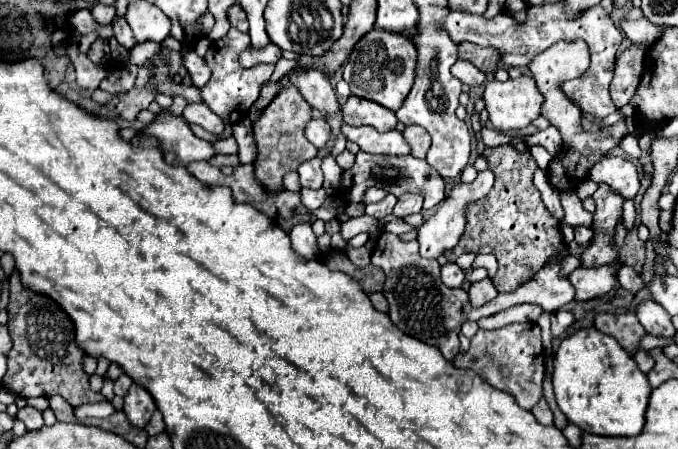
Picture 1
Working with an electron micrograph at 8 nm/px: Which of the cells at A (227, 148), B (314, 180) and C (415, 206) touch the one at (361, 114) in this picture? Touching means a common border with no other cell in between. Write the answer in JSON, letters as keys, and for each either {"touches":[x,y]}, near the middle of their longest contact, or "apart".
{"A":"apart","B":"apart","C":"apart"}

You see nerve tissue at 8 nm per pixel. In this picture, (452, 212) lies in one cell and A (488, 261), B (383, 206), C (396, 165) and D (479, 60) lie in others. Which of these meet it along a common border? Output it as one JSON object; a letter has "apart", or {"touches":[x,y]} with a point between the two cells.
{"A":"apart","B":"apart","C":{"touches":[438,204]},"D":"apart"}

